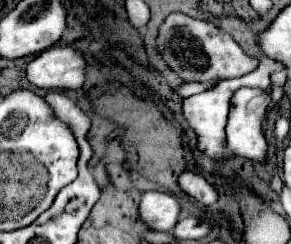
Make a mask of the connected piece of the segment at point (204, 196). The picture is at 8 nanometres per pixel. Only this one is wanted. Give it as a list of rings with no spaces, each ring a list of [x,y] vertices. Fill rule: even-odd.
[[[184,172],[184,174],[180,174],[178,184],[188,196],[192,196],[198,202],[202,202],[204,206],[210,206],[210,204],[214,204],[218,200],[218,190],[200,174]]]

